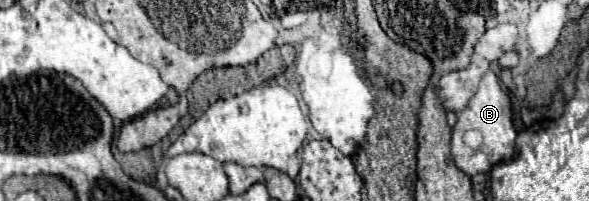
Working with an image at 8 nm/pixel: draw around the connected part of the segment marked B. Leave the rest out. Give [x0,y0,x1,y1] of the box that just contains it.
[452,72,516,176]

